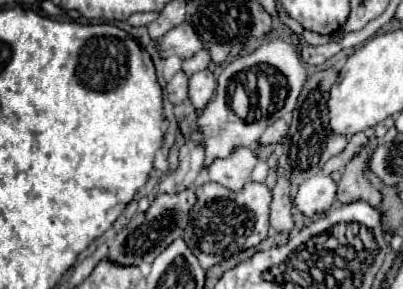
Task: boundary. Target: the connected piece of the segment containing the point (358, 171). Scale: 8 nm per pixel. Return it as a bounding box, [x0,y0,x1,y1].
[337,153,381,207]

